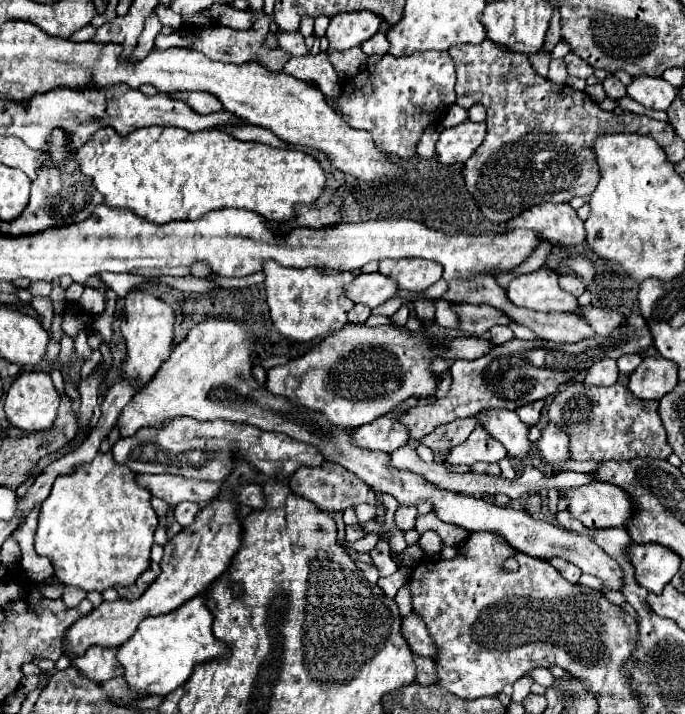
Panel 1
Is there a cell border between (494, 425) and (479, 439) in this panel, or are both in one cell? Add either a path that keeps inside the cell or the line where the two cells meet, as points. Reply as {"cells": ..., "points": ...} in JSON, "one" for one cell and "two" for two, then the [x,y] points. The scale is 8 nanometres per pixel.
{"cells":"two","points":[[478,426],[483,427],[493,439],[503,444],[509,457]]}

